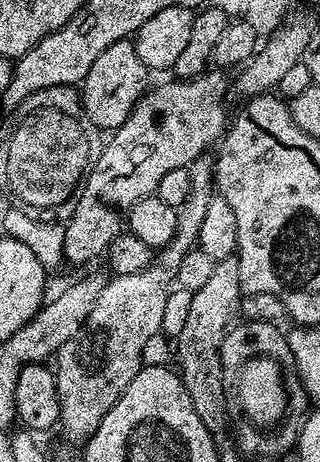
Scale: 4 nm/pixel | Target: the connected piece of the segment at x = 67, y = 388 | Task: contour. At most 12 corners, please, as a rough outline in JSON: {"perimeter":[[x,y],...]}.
{"perimeter":[[209,160],[156,263],[111,276],[52,368],[60,430],[85,442],[142,370],[198,244]]}

